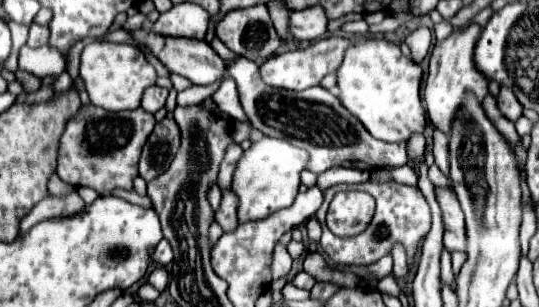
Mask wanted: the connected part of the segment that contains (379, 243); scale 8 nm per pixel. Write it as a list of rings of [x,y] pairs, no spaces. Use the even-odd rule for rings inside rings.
[[[363,182],[357,186],[333,186],[329,190],[325,190],[325,202],[321,204],[321,208],[315,212],[315,216],[319,218],[321,226],[323,226],[323,236],[321,236],[321,250],[325,252],[325,256],[337,264],[337,266],[363,266],[363,264],[373,264],[379,258],[391,254],[395,244],[403,244],[405,252],[407,252],[407,266],[413,266],[415,254],[419,250],[419,242],[429,234],[431,230],[431,212],[429,206],[423,198],[423,194],[417,188],[405,186],[405,184],[397,184],[397,182],[387,182],[387,184],[375,184],[375,182]],[[339,190],[363,190],[369,192],[375,202],[377,202],[377,210],[373,216],[373,222],[367,226],[365,232],[361,232],[359,236],[351,236],[351,238],[339,238],[333,236],[333,232],[327,228],[325,224],[325,214],[327,214],[327,206],[331,202],[331,198],[339,192]]]

